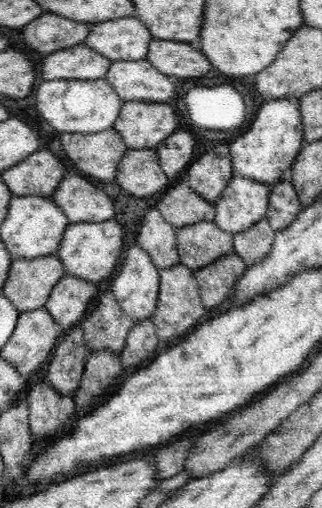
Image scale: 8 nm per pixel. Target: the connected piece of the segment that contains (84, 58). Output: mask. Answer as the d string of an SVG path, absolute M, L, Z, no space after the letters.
M84 44L49 53L43 59L42 80L98 80L105 78L112 61Z

